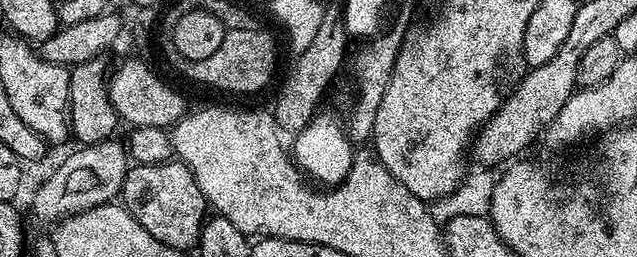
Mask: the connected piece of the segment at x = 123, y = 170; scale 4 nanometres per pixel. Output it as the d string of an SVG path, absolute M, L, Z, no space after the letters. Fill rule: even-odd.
M112 138L102 140L96 144L84 144L76 147L76 152L71 152L55 168L55 173L40 186L35 192L35 197L31 200L31 212L39 220L51 220L58 222L64 220L66 216L76 216L79 212L87 212L91 208L96 208L102 204L110 204L122 193L123 183L127 177L129 167L129 157L126 147L122 143L118 144L118 139Z

